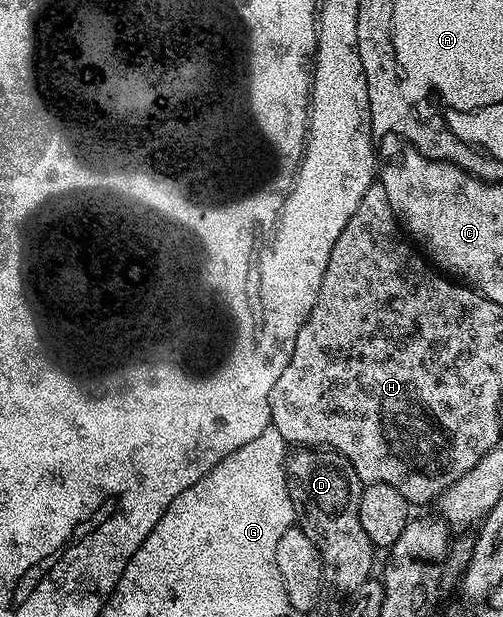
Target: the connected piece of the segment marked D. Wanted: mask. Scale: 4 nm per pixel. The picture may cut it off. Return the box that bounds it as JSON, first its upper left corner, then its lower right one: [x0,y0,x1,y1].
[285,448,373,596]

